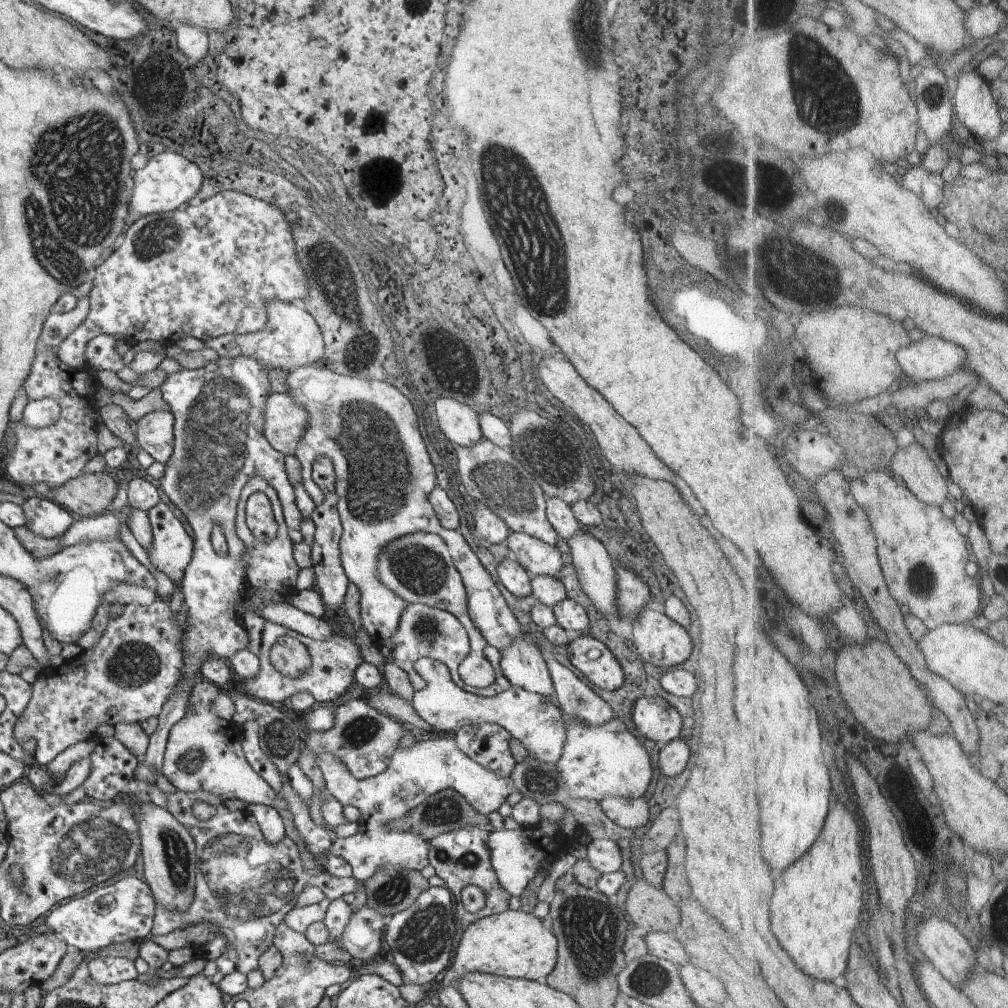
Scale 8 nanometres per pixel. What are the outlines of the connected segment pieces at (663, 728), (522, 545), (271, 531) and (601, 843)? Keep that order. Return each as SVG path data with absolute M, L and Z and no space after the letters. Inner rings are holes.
M640 697L633 708L631 724L640 730L640 737L666 745L680 734L682 717L663 697Z
M511 531L504 544L508 546L511 556L527 570L530 576L558 577L559 570L563 567L561 554L555 546L550 546L529 534Z
M264 493L249 496L245 506L245 521L253 537L261 543L268 543L277 535L279 526L269 498Z
M608 839L592 840L587 847L589 863L601 874L620 871L622 856L620 848L623 844Z

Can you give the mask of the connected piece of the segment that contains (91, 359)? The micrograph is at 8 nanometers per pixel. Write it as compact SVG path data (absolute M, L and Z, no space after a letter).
M100 334L92 338L86 344L84 357L93 366L104 370L114 370L116 373L127 366L123 355L116 352L116 339L110 334Z

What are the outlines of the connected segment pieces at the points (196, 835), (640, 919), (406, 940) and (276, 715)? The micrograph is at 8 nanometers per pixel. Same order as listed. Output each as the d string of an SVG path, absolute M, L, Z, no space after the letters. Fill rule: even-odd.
M178 791L165 795L167 810L193 836L199 871L195 876L195 893L189 909L185 913L176 913L157 904L151 934L167 935L175 929L200 923L216 927L218 935L228 940L226 950L218 958L218 966L224 974L232 970L250 972L258 969L258 958L273 944L279 924L296 907L299 890L308 885L318 887L331 902L346 893L354 893L358 884L363 885L353 876L335 877L322 869L318 874L308 874L299 848L290 837L285 836L276 844L269 843L253 814L248 811L228 810L221 798L212 793ZM200 801L213 805L216 814L208 820L198 820L193 806ZM240 958L246 958L244 970L240 968Z
M637 880L630 889L625 903L627 913L636 924L654 932L675 930L681 922L679 908L662 890L644 880Z
M430 887L402 912L386 919L383 942L386 954L398 967L404 984L433 985L451 964L460 927L450 890Z
M240 695L234 702L232 721L239 726L245 722L256 720L259 724L259 747L262 752L286 775L291 764L297 762L299 754L305 746L305 730L298 718L292 718L287 713L274 707L272 703L264 703L249 696Z

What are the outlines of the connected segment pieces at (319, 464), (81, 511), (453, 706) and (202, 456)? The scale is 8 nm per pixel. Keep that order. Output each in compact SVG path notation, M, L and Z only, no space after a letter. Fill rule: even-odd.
M328 457L315 460L312 478L322 492L321 500L310 515L315 524L315 535L312 540L314 545L311 552L311 556L315 560L312 566L315 572L314 588L321 594L329 616L334 617L335 612L340 608L340 604L345 600L345 594L350 582L345 575L345 570L340 560L339 540L343 533L343 526L339 517L339 510L337 509L339 496L335 489L335 470L332 461Z
M108 472L80 473L67 483L53 487L52 500L78 516L98 516L113 501L117 486Z
M428 656L416 660L412 667L427 683L422 690L414 692L411 705L438 733L454 737L460 727L492 723L519 740L527 750L529 760L554 764L560 758L567 730L561 719L563 714L553 698L532 694L530 690L512 685L493 696L466 692L452 680L449 668L443 662Z
M240 355L233 359L221 358L216 363L209 363L202 369L180 369L172 373L160 387L163 399L174 415L174 442L171 459L165 464L166 470L160 479L160 486L166 496L172 501L171 504L180 509L186 522L192 528L194 534L193 551L190 562L183 572L182 592L188 606L188 615L181 617L182 650L183 650L183 678L179 681L172 696L165 702L162 712L158 716L156 732L149 736L149 745L142 762L138 762L131 782L126 788L131 800L136 803L150 803L149 790L156 784L156 776L161 772L164 751L167 745L170 729L188 711L190 702L190 690L195 684L195 676L200 672L204 661L210 656L223 660L229 659L235 652L246 650L248 635L243 627L243 612L246 610L244 603L249 600L247 588L250 587L245 578L246 567L241 562L241 554L246 550L243 542L235 531L237 517L237 502L241 495L242 487L254 478L265 480L276 491L284 521L288 528L299 529L304 515L298 510L295 502L295 490L288 480L285 467L285 454L272 448L266 440L263 432L265 420L263 410L270 394L270 381L268 370L263 367L254 357ZM218 525L226 537L229 553L220 556L211 543L213 528Z

